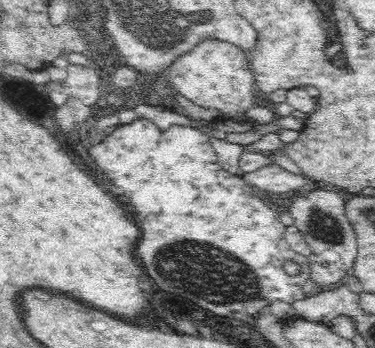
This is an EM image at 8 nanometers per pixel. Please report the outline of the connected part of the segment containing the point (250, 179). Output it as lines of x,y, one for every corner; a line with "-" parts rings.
278,164
265,165
255,171
240,174
245,183
273,194
283,194
298,190
306,184
306,178
284,170

